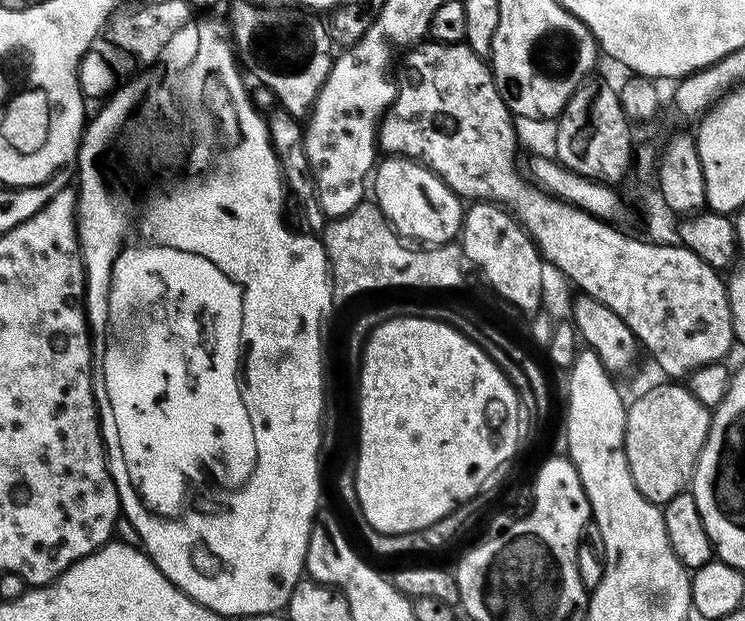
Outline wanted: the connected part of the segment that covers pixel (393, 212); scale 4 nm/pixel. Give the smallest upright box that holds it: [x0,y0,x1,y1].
[374,156,466,246]

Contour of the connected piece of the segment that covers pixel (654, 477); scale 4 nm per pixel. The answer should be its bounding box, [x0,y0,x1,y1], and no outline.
[624,382,712,506]

